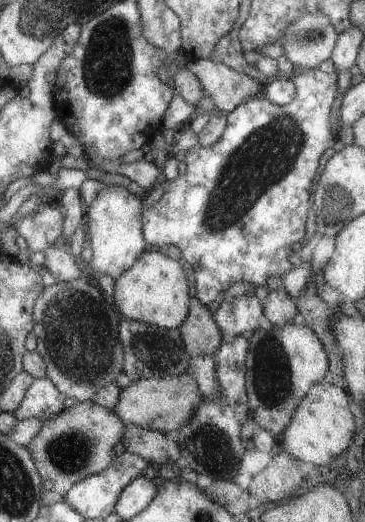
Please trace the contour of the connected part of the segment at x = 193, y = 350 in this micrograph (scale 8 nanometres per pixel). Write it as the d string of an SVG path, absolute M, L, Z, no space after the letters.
M196 297L189 299L189 312L178 328L191 357L211 355L221 346L222 332L212 312Z

